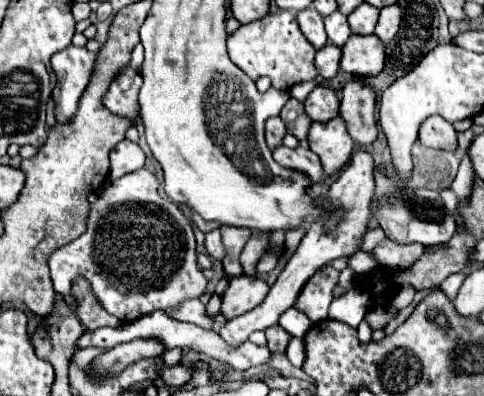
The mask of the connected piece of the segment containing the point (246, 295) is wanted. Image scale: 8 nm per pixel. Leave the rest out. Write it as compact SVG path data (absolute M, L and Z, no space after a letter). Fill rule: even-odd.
M236 276L230 280L228 290L222 296L222 316L226 320L254 310L268 294L268 284L258 276Z

